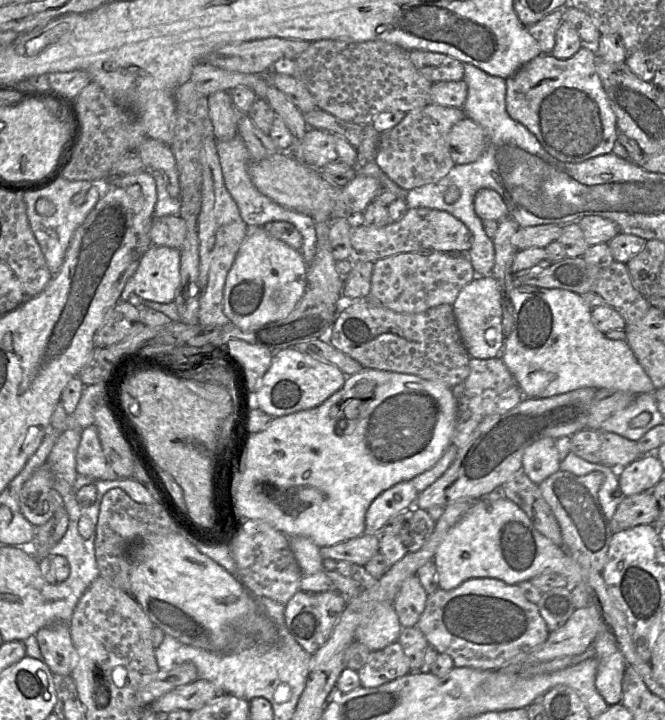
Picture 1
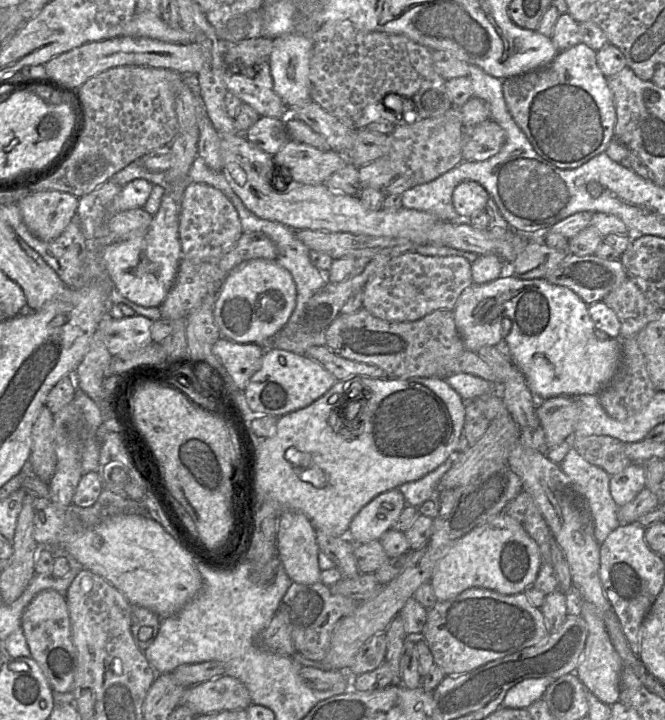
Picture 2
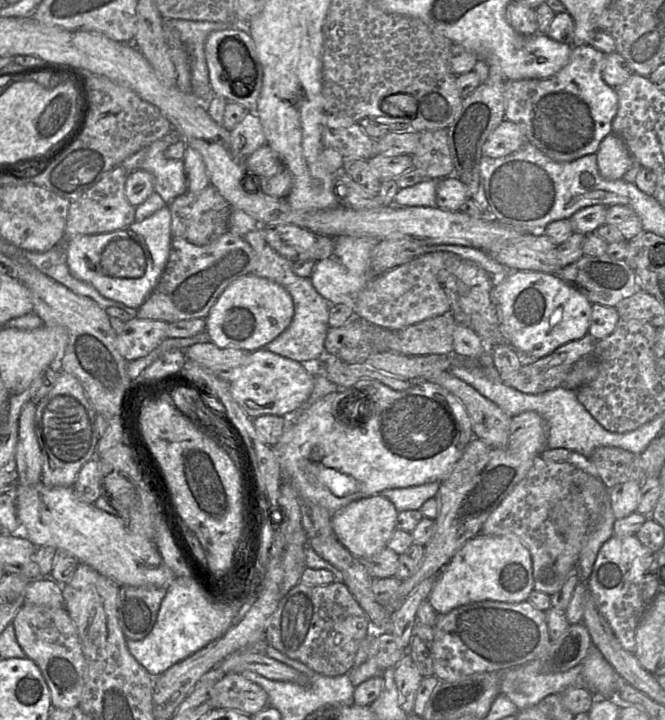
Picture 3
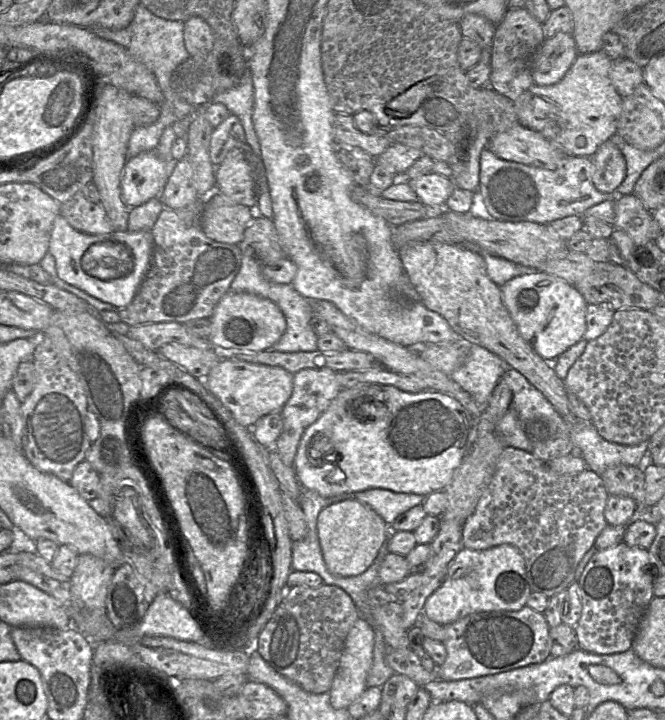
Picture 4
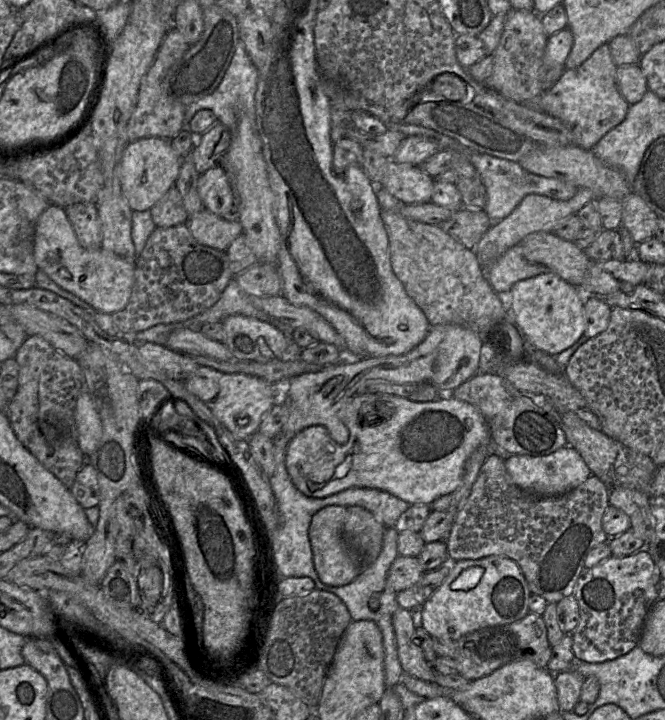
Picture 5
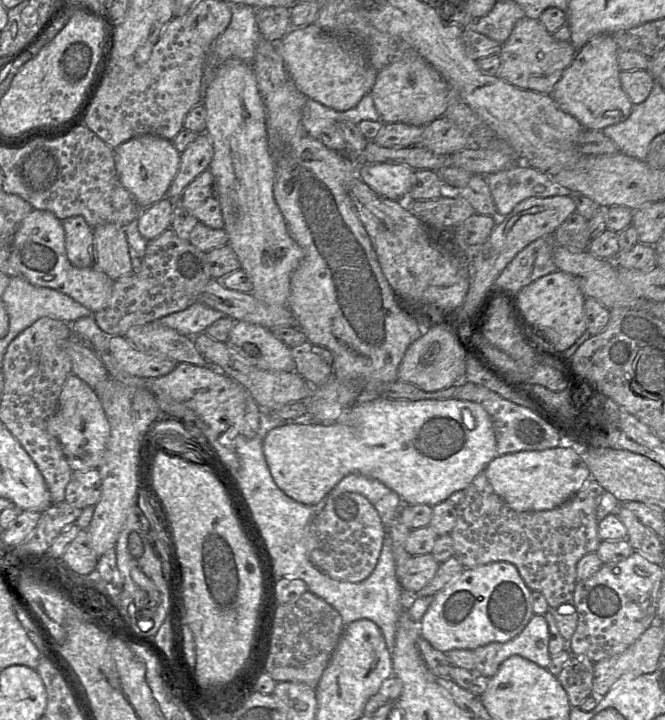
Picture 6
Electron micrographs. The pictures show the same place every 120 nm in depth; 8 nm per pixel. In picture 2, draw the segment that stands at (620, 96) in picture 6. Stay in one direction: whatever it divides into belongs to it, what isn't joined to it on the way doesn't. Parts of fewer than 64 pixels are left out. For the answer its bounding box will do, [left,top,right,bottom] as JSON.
[502,42,616,169]

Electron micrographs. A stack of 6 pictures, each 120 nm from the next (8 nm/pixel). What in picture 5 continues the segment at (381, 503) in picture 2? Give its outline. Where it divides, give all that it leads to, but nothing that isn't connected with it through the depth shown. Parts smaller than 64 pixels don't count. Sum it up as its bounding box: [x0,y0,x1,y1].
[309,506,363,586]

